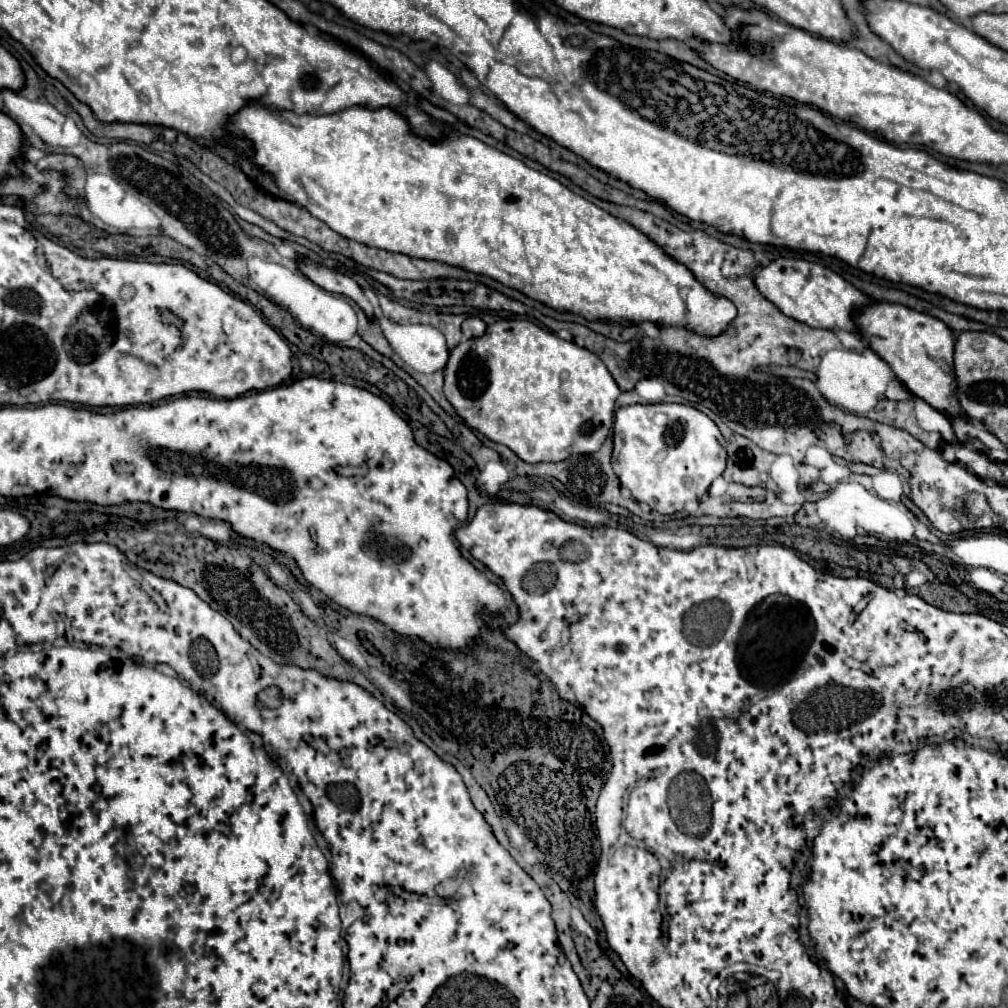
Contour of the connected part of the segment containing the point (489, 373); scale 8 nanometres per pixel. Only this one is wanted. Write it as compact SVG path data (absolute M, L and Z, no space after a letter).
M527 319L497 321L487 327L483 337L459 343L449 353L443 391L457 415L471 429L495 443L507 445L525 463L559 463L569 455L599 451L613 425L615 399L621 395L615 379L595 353L563 341Z

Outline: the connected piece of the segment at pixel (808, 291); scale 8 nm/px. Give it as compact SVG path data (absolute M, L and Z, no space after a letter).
M777 257L769 265L761 267L759 273L755 275L755 287L765 299L775 303L785 315L819 329L839 327L849 333L855 333L851 313L869 303L869 297L865 297L859 289L855 289L835 271L819 263L795 259L795 257Z

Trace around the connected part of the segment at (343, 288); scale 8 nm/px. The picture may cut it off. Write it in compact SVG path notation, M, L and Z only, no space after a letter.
M303 259L299 263L299 269L305 277L309 277L313 283L317 283L319 287L323 287L325 291L331 291L331 293L339 293L339 295L345 295L349 299L353 299L367 315L369 321L373 321L375 317L375 311L371 307L371 303L367 301L367 297L363 295L363 289L347 275L341 275L341 273L335 273L327 267L321 267L309 259Z

